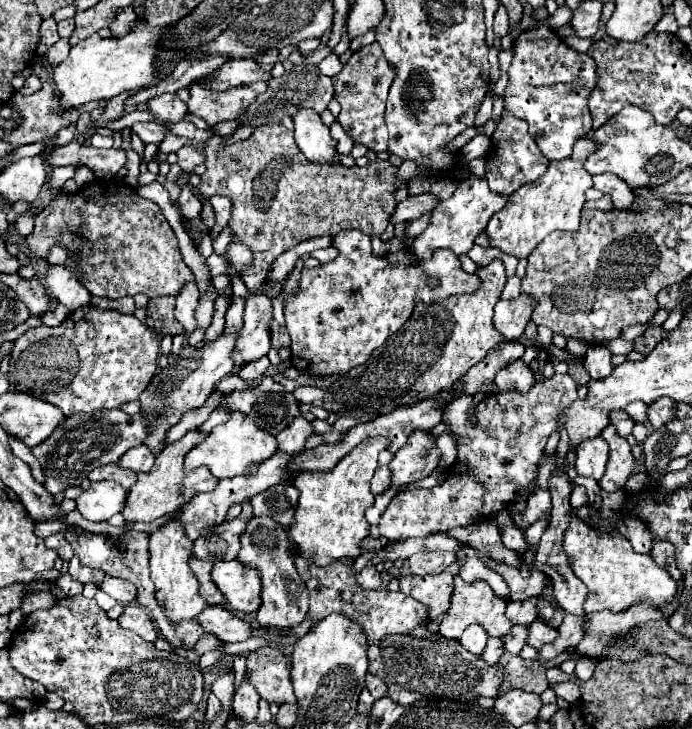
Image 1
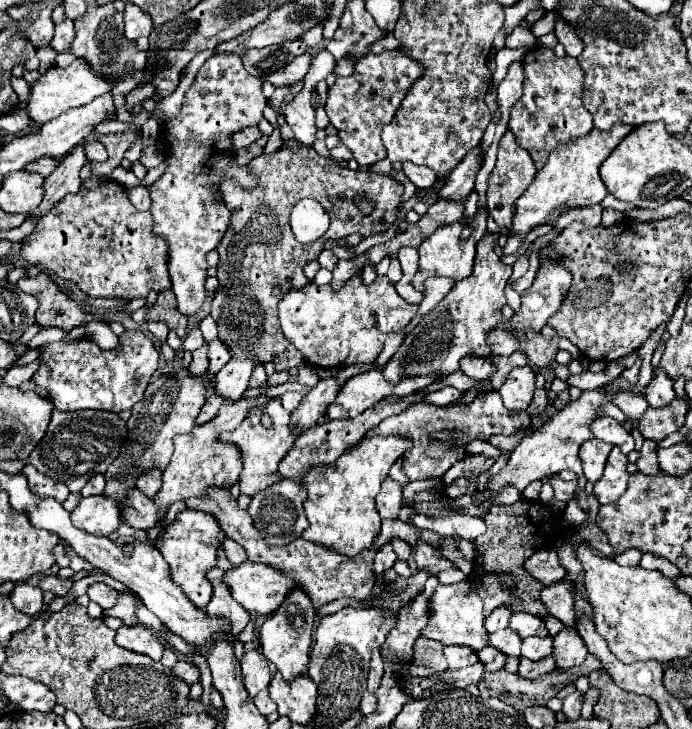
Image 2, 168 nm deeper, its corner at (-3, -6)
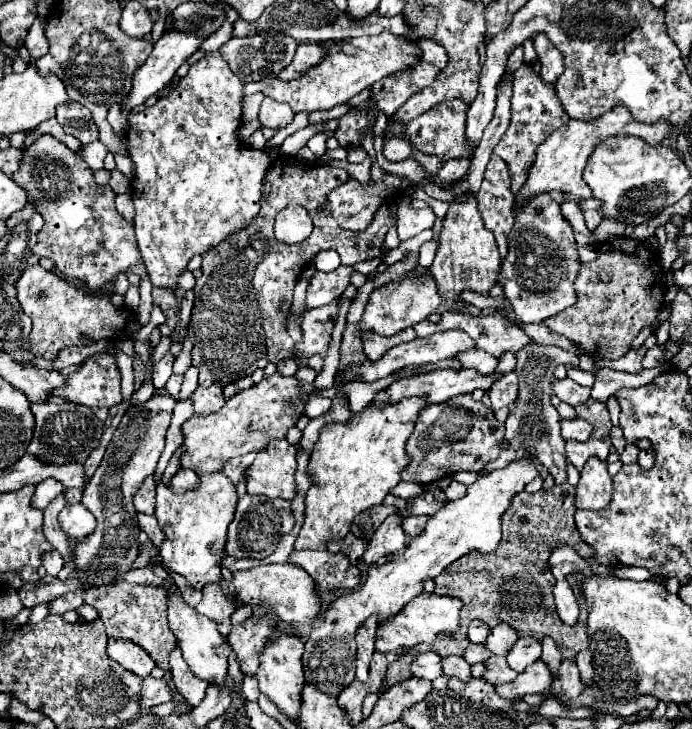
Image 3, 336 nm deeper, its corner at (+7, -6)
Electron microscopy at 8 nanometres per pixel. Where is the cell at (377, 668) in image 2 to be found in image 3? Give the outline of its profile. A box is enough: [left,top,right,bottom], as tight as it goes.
[357,616,377,682]

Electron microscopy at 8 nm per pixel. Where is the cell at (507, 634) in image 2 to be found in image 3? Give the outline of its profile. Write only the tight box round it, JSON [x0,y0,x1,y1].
[463,644,489,664]

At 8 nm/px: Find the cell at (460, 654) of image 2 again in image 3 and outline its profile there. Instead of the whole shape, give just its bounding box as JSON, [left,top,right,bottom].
[411,652,441,680]

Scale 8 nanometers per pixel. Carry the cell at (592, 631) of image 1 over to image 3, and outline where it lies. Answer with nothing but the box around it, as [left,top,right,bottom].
[495,660,553,698]

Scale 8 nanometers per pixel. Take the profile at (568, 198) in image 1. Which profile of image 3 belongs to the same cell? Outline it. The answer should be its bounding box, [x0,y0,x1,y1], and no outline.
[519,106,671,200]

